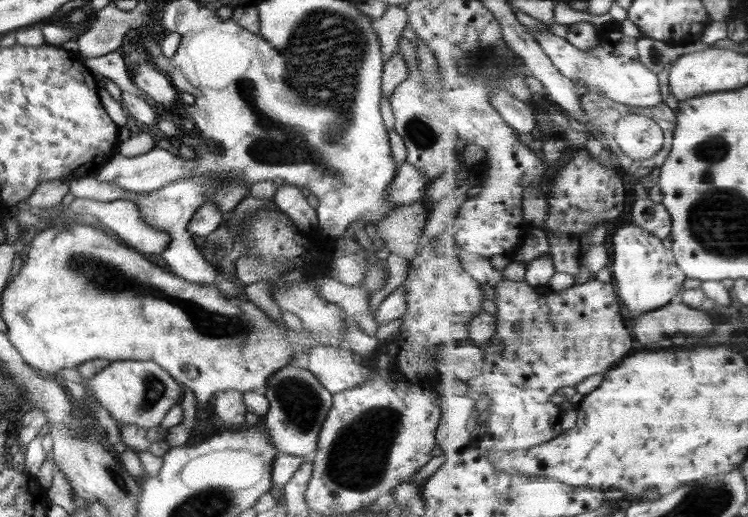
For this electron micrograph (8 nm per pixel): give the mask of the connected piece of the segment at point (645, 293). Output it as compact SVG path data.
M634 222L615 232L612 242L615 249L615 257L612 259L614 284L627 314L632 314L632 320L635 316L668 306L674 301L674 296L682 292L689 276L678 264L673 250L664 246L662 238L654 236L653 232Z

